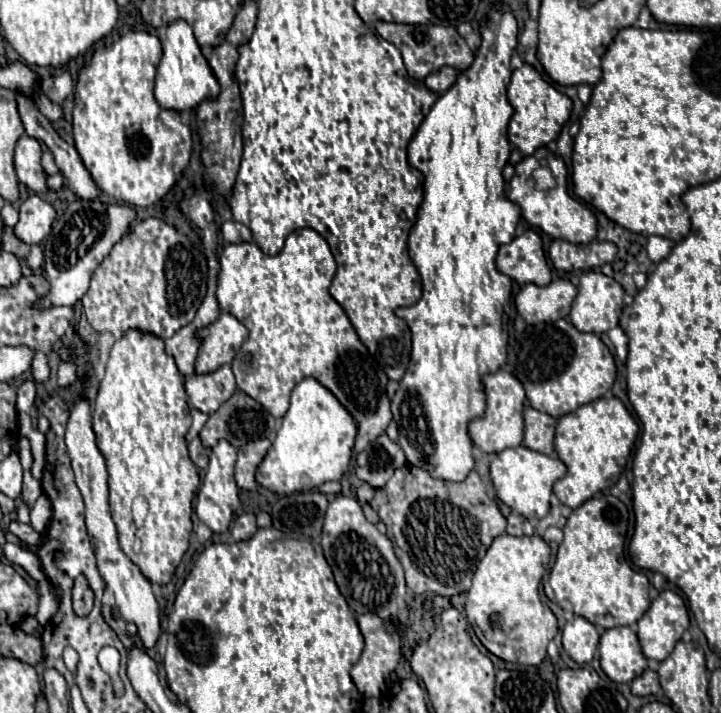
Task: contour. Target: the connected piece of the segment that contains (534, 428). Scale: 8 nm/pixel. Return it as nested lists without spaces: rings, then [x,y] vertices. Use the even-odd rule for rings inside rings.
[[[530,406],[524,408],[524,446],[546,456],[556,456],[554,450],[554,434],[556,434],[556,420],[540,410]]]

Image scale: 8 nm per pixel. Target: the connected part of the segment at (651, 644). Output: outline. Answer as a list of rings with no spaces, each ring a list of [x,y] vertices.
[[[672,590],[660,592],[648,612],[638,620],[638,638],[646,658],[664,660],[690,626],[688,610],[680,594]]]

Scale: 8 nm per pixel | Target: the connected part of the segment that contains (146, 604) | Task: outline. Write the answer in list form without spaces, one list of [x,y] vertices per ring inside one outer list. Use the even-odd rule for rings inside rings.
[[[78,400],[72,406],[68,426],[66,426],[66,446],[68,454],[72,458],[72,468],[76,474],[76,484],[82,492],[84,504],[86,504],[86,528],[92,542],[92,548],[96,552],[98,570],[106,582],[106,588],[116,596],[116,608],[122,620],[134,622],[138,628],[138,636],[142,640],[142,646],[146,650],[152,650],[162,634],[160,630],[160,608],[152,592],[152,584],[142,576],[136,564],[130,562],[130,558],[120,550],[118,546],[118,534],[116,524],[110,516],[110,504],[108,504],[108,472],[106,472],[106,460],[96,448],[94,432],[92,432],[92,416],[90,406],[86,400]]]

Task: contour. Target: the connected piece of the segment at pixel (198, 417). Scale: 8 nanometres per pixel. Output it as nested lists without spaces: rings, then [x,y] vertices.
[[[192,410],[192,426],[190,426],[190,430],[188,430],[188,436],[186,436],[186,440],[190,442],[194,436],[198,436],[198,432],[202,430],[202,426],[204,426],[204,422],[208,420],[208,416],[204,414],[204,412],[198,412],[198,410]]]

